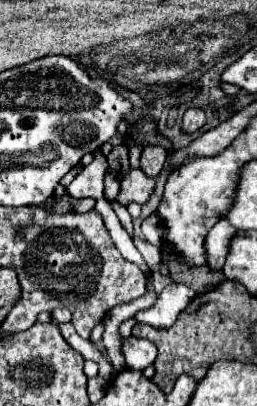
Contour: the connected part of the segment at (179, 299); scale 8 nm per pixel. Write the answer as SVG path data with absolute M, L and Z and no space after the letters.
M171 283L161 291L153 307L139 311L133 319L137 319L137 323L147 323L155 329L167 329L177 321L179 313L187 309L193 297L195 293L187 285Z

